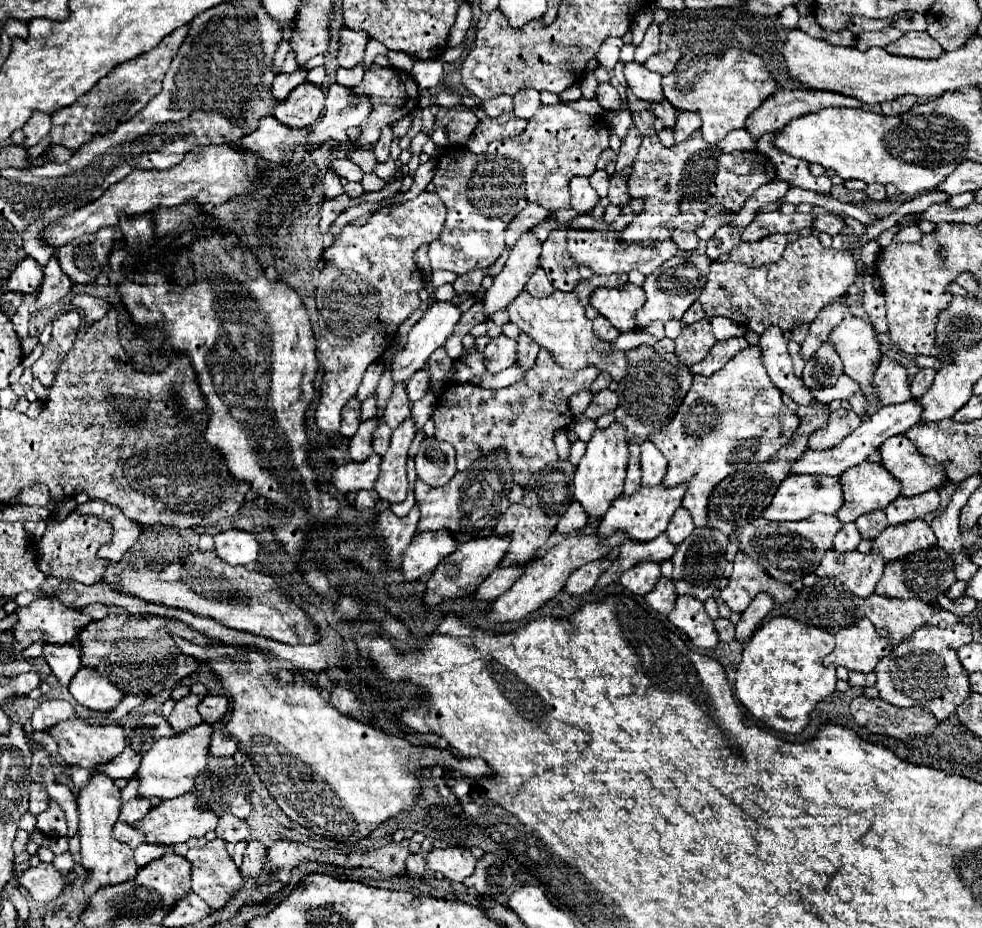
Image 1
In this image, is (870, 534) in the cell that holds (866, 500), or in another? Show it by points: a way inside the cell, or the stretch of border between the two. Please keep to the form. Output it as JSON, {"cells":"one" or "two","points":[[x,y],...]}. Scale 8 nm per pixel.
{"cells":"two","points":[[855,522],[857,518],[860,518],[864,515],[869,515],[869,512],[881,510],[885,511]]}

